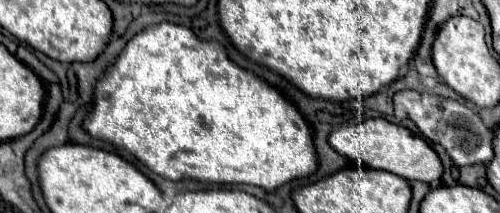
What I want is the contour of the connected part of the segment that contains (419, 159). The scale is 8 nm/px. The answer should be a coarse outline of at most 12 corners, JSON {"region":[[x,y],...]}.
{"region":[[383,117],[337,129],[343,157],[409,181],[443,173],[433,147]]}

